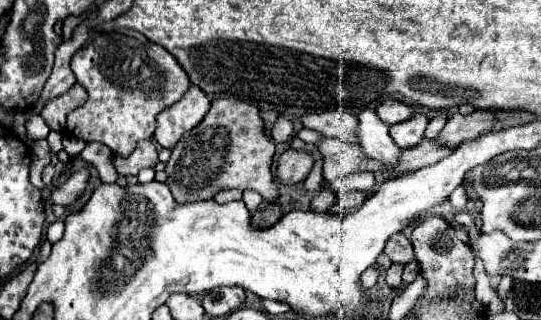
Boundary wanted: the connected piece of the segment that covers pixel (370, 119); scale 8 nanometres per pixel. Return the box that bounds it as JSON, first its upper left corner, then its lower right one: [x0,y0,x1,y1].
[357,110,399,164]

